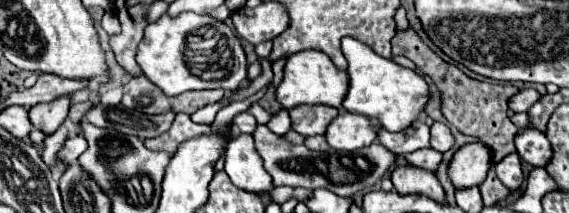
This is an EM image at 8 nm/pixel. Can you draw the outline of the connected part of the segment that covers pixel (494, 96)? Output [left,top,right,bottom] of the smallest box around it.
[392,26,518,162]

